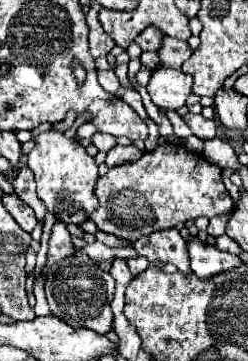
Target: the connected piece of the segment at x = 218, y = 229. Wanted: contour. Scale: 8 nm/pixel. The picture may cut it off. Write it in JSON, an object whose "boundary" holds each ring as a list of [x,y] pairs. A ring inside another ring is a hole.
{"boundary":[[[217,215],[217,217],[213,217],[213,219],[211,219],[211,223],[209,223],[209,227],[207,227],[207,233],[209,233],[209,235],[213,235],[213,237],[223,235],[223,233],[225,233],[225,225],[227,225],[229,217],[231,217],[231,215]]]}

